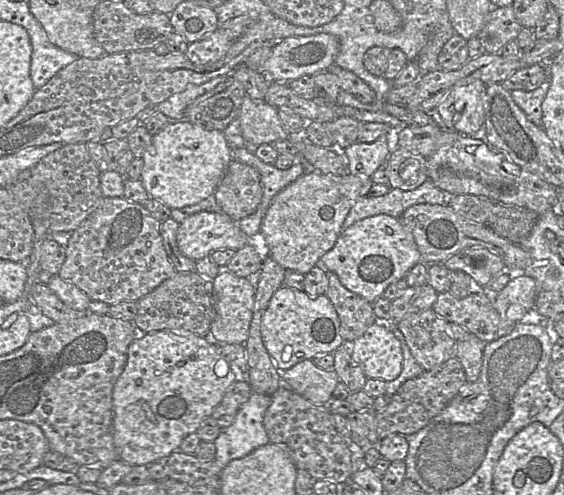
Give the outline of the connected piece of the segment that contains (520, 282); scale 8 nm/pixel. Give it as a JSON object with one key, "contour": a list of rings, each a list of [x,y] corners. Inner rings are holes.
{"contour":[[[527,275],[517,276],[510,279],[492,304],[501,318],[517,323],[534,307],[538,291],[539,287],[534,278]]]}

